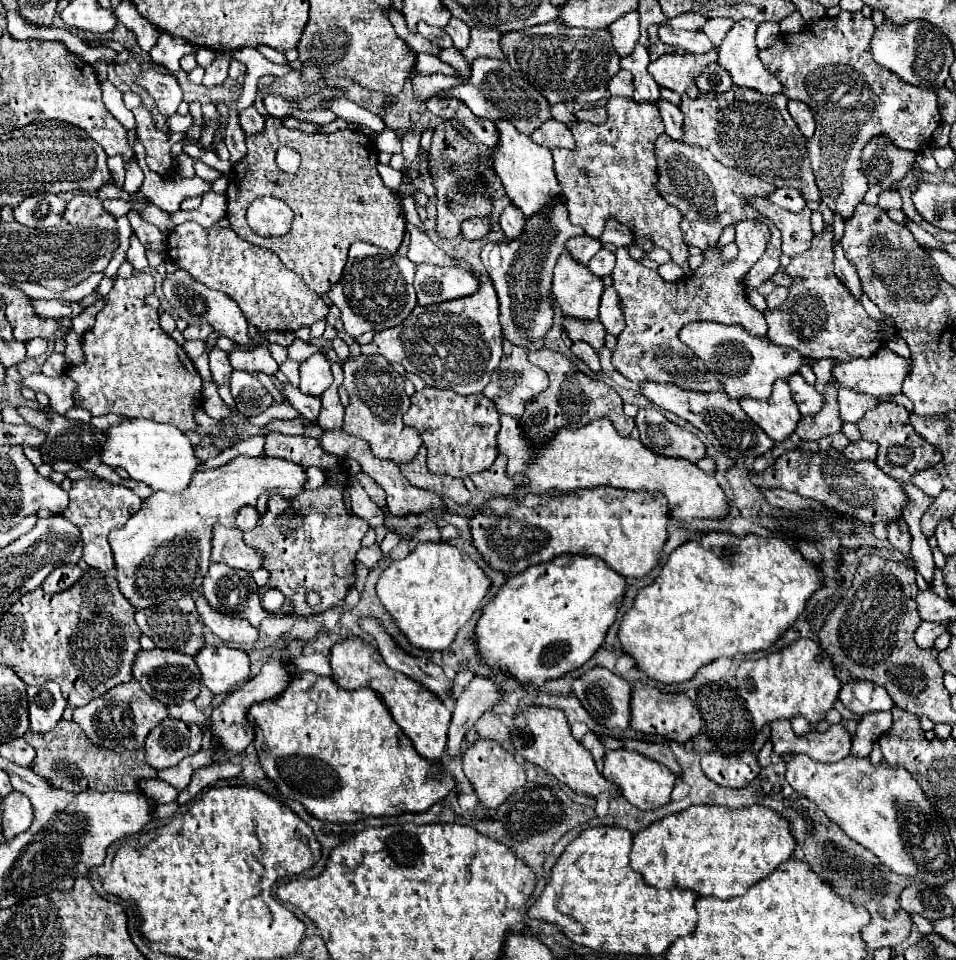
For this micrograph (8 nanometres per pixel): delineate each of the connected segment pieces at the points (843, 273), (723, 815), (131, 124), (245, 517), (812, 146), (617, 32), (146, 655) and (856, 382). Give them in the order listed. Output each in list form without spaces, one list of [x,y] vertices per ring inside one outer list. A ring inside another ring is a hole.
[[[840,241],[834,243],[834,273],[848,283],[848,289],[854,293],[854,297],[860,297],[862,289],[860,289],[860,279],[856,273],[856,267],[852,265],[852,261],[846,259]]]
[[[690,805],[688,809],[668,815],[650,827],[634,835],[634,847],[630,865],[642,873],[644,881],[656,889],[692,889],[700,895],[712,895],[718,899],[738,897],[748,891],[750,885],[764,879],[780,863],[788,861],[794,853],[796,841],[790,833],[790,823],[762,805],[750,805],[742,809],[730,809],[724,805]]]
[[[100,81],[100,83],[102,83],[102,93],[104,93],[104,105],[124,125],[126,131],[136,131],[134,115],[132,115],[132,111],[126,109],[126,105],[122,101],[122,93],[110,81]]]
[[[244,505],[236,517],[236,527],[242,529],[242,531],[248,531],[252,529],[260,519],[260,513],[256,507],[250,507],[250,505]]]
[[[842,11],[838,17],[824,17],[824,19],[816,21],[816,23],[806,25],[802,33],[796,33],[796,35],[780,35],[772,47],[760,51],[762,63],[764,63],[764,65],[770,69],[770,73],[782,83],[782,93],[784,93],[788,99],[802,101],[802,103],[806,103],[806,105],[812,109],[812,115],[814,115],[814,119],[816,119],[816,131],[814,131],[814,135],[812,135],[812,139],[808,141],[808,157],[810,157],[810,161],[812,161],[812,171],[814,171],[814,175],[816,175],[816,185],[818,185],[818,189],[820,189],[822,203],[828,205],[832,211],[838,211],[844,219],[848,219],[848,217],[852,215],[854,205],[858,205],[858,203],[862,201],[862,197],[864,197],[864,175],[860,173],[860,153],[862,153],[864,145],[868,143],[868,139],[872,139],[874,135],[886,135],[886,137],[890,137],[898,147],[910,149],[910,151],[916,151],[916,153],[918,153],[918,151],[922,151],[924,147],[930,145],[932,133],[934,133],[936,127],[940,125],[940,113],[938,113],[938,105],[936,105],[936,91],[934,91],[934,89],[922,89],[922,87],[910,85],[910,83],[902,81],[898,75],[890,73],[890,71],[884,69],[884,67],[880,67],[880,65],[872,59],[872,55],[870,55],[870,45],[868,45],[868,41],[870,41],[870,35],[872,35],[872,33],[874,33],[874,23],[872,23],[872,19],[864,17],[862,11],[854,11],[854,13],[852,13],[852,11]]]
[[[630,11],[630,13],[622,15],[622,19],[616,19],[612,23],[612,27],[610,27],[612,43],[614,43],[620,57],[628,55],[634,49],[638,37],[640,37],[638,27],[640,27],[640,13],[638,11]]]
[[[150,649],[150,651],[140,651],[138,659],[134,663],[134,679],[142,685],[142,689],[158,699],[164,705],[172,703],[182,703],[182,701],[192,701],[200,693],[200,673],[194,663],[194,657],[186,653],[178,653],[172,649]]]
[[[882,347],[868,359],[854,359],[832,369],[832,377],[840,383],[840,387],[852,387],[878,397],[902,393],[902,383],[908,375],[910,359],[892,353],[888,347]]]

